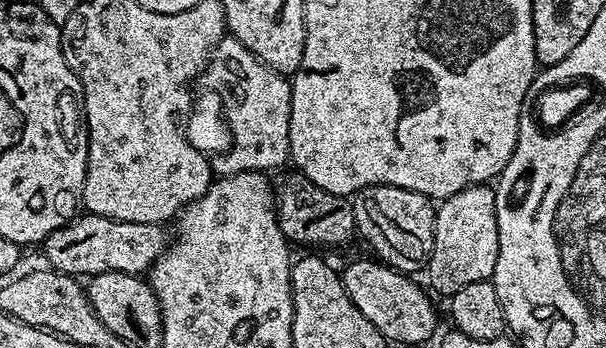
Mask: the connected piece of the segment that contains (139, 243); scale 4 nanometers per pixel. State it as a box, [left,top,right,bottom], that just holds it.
[43,212,169,278]

